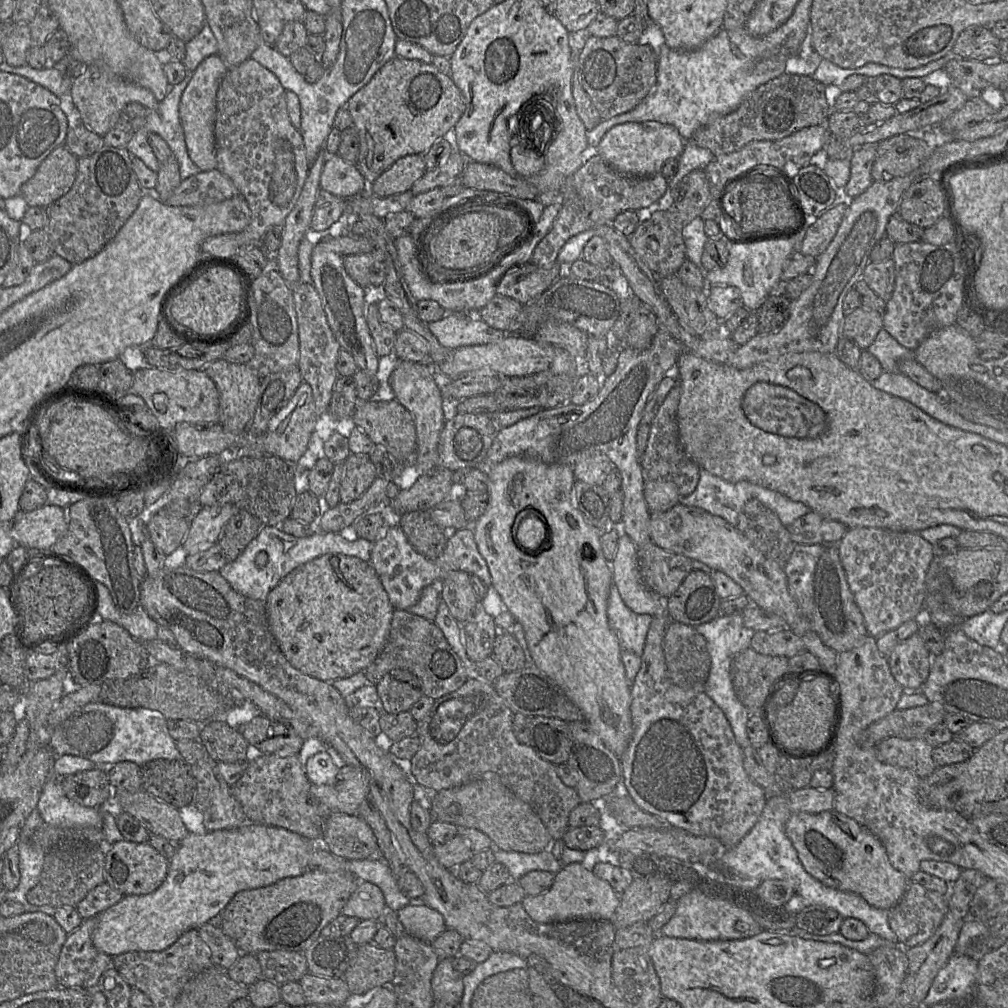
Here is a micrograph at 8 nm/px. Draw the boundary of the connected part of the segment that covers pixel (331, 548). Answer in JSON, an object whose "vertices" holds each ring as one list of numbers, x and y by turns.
{"vertices":[[263,525,259,534,234,560,219,570,221,576,238,593,265,602,269,592,296,567,325,554,344,554,370,561,373,542,363,538,345,540,338,532,315,532,308,537,295,537,277,527]]}

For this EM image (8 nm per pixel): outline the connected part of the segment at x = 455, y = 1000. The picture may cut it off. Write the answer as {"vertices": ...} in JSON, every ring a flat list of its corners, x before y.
{"vertices":[[453,958,440,960,431,981,434,1001,459,1005,464,992,463,975,453,966]]}

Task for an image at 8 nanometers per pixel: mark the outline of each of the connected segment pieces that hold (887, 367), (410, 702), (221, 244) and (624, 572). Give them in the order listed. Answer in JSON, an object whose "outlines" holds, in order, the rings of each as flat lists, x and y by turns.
{"outlines":[[[882,329,867,349,880,363,884,372,899,373,899,363,913,359,914,351,900,345,886,330]],[[393,669,376,684,382,711,397,714,409,711,424,695,419,679,411,672]],[[251,58,234,68,229,68,223,78,216,96,214,126,217,170,231,179,245,198,251,211,251,221,241,232,225,233,205,239,201,245,201,255,236,256,242,247,260,248,265,232,274,225,284,223,295,206,311,163,306,156,302,135,289,119,285,93,286,90,276,75]],[[625,532,619,535,617,551,610,564,612,583,618,588,623,602,629,609,653,617,666,612,664,599,657,597,642,582,637,547]]]}

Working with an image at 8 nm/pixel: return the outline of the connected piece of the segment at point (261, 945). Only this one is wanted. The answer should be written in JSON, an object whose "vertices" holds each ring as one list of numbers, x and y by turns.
{"vertices":[[306,870,301,875,286,877,268,886,236,893,226,907,207,923,218,925,241,953,256,954,273,950,304,952,320,936,323,928,342,914,343,907,359,882,348,870,344,872]]}

